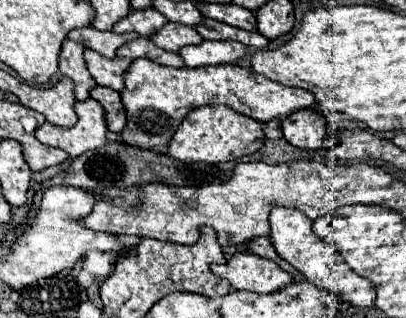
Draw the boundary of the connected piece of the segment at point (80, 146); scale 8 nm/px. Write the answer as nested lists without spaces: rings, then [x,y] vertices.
[[[86,99],[82,103],[74,105],[78,123],[74,127],[58,127],[52,123],[44,123],[34,131],[40,143],[50,147],[60,147],[70,157],[78,157],[86,151],[104,147],[106,141],[106,121],[104,121],[104,109],[100,109],[100,103],[94,99]]]

